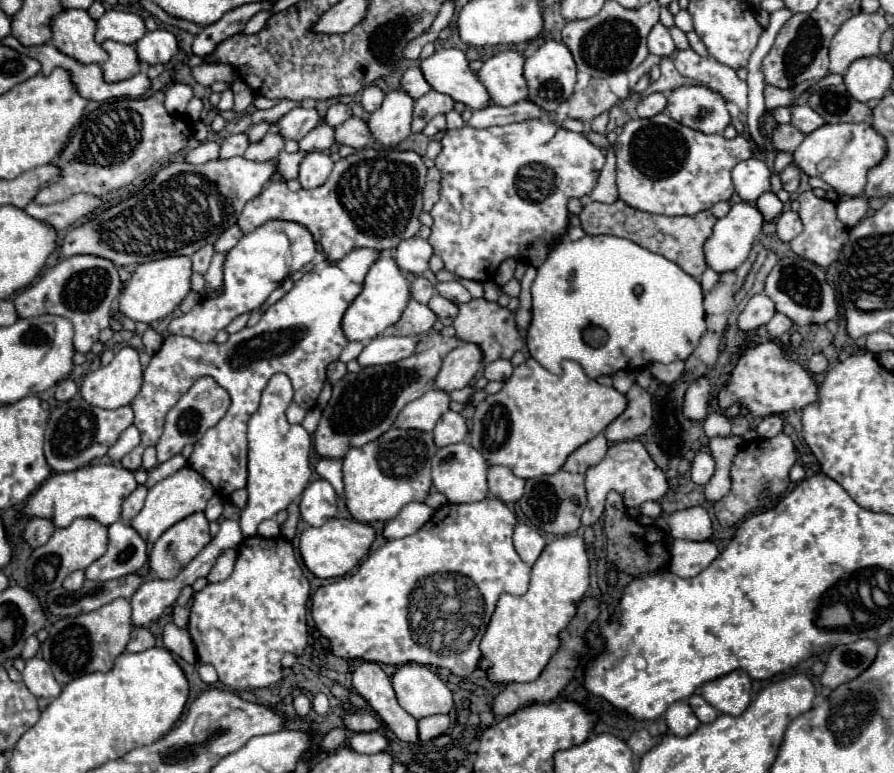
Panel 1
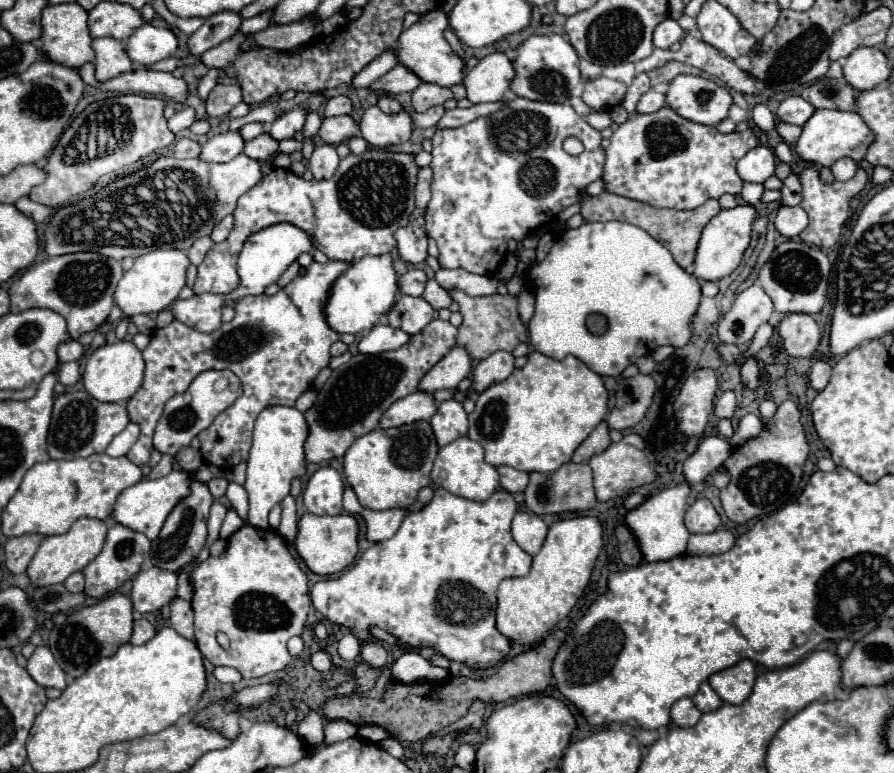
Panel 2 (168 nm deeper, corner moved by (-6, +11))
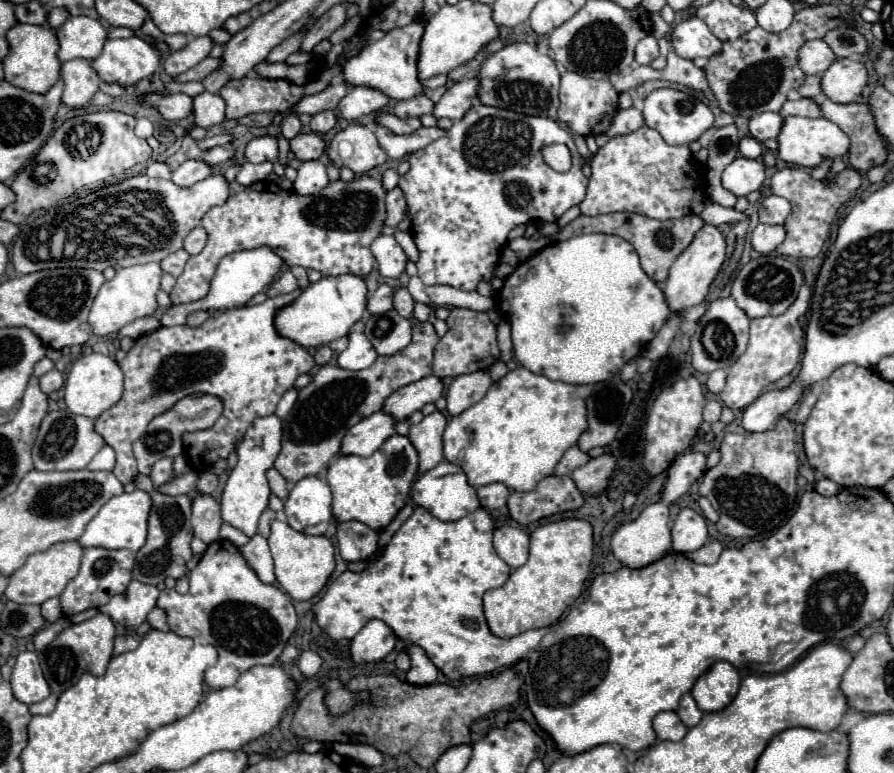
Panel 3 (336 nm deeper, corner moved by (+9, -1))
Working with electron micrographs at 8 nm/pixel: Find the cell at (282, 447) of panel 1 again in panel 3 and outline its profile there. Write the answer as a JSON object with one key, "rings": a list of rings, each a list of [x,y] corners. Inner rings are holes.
{"rings":[[[264,416],[256,418],[248,432],[244,434],[236,454],[238,462],[234,470],[228,476],[226,488],[222,492],[222,520],[232,524],[234,528],[242,530],[246,536],[254,536],[258,528],[258,518],[260,514],[268,508],[268,498],[270,498],[270,486],[266,480],[266,472],[274,466],[276,456],[280,454],[280,440],[282,440],[282,420],[278,416]]]}

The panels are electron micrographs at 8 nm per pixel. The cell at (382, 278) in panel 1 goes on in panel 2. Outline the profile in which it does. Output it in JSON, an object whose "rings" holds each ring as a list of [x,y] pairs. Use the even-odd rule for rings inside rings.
{"rings":[[[389,254],[381,256],[365,256],[359,262],[353,262],[333,284],[331,294],[327,296],[323,314],[331,330],[359,334],[363,330],[371,330],[377,318],[391,310],[395,302],[395,294],[399,292],[397,274],[393,270],[393,262]]]}

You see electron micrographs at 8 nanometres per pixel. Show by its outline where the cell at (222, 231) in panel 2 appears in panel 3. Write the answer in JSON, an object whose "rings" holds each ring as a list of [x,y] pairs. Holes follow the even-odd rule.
{"rings":[[[198,226],[198,228],[194,228],[194,230],[186,236],[186,240],[184,240],[184,250],[186,250],[188,254],[200,254],[200,252],[204,250],[204,246],[206,246],[206,240],[208,240],[206,230],[204,230],[202,226]]]}

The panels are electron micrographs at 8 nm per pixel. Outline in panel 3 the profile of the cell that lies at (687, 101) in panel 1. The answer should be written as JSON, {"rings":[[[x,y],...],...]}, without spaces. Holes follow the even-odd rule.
{"rings":[[[660,88],[648,94],[648,98],[644,100],[642,114],[644,114],[644,122],[650,128],[656,128],[668,144],[690,144],[698,140],[714,124],[714,114],[704,102],[696,100],[686,92],[672,90],[672,88]]]}

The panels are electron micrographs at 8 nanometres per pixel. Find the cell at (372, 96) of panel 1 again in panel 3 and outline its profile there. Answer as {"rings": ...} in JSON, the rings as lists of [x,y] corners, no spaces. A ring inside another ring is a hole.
{"rings":[[[376,126],[376,132],[374,134],[376,134],[380,146],[386,150],[386,154],[390,158],[398,158],[400,160],[406,154],[412,154],[412,152],[416,152],[416,150],[432,144],[434,140],[442,138],[446,134],[446,130],[444,128],[438,128],[438,126],[434,126],[434,128],[424,128],[422,126],[420,130],[416,130],[416,132],[408,134],[408,136],[396,136],[388,128]]]}

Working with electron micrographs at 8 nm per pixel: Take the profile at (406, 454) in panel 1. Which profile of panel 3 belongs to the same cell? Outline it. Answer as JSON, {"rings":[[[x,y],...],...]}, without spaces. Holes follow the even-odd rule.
{"rings":[[[406,436],[388,438],[372,456],[362,458],[354,454],[340,454],[332,458],[328,468],[328,486],[332,488],[332,512],[336,522],[358,520],[374,530],[390,524],[396,512],[408,502],[410,486],[418,476],[418,452]]]}

